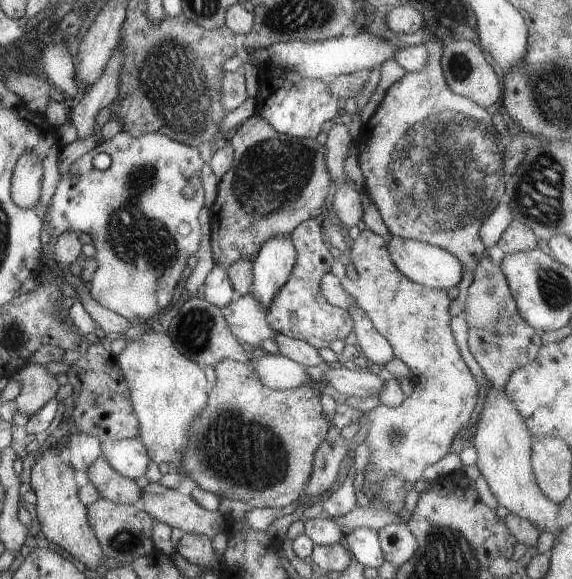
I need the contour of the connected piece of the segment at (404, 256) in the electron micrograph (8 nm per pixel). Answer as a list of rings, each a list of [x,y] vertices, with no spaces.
[[[393,236],[390,242],[386,244],[394,264],[399,268],[399,271],[411,281],[431,289],[444,290],[459,283],[464,267],[459,259],[447,250],[419,240],[403,239],[397,236]]]

